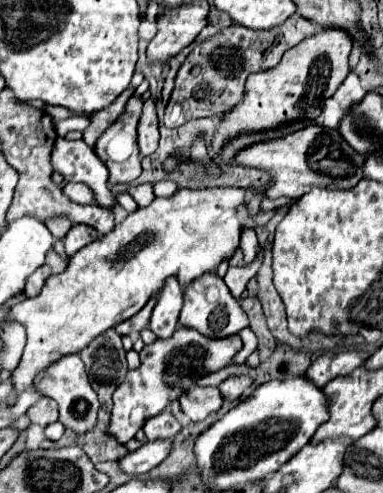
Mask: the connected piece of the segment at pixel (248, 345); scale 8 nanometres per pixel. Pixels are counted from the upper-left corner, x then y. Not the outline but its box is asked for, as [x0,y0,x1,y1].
[230,327,257,365]

